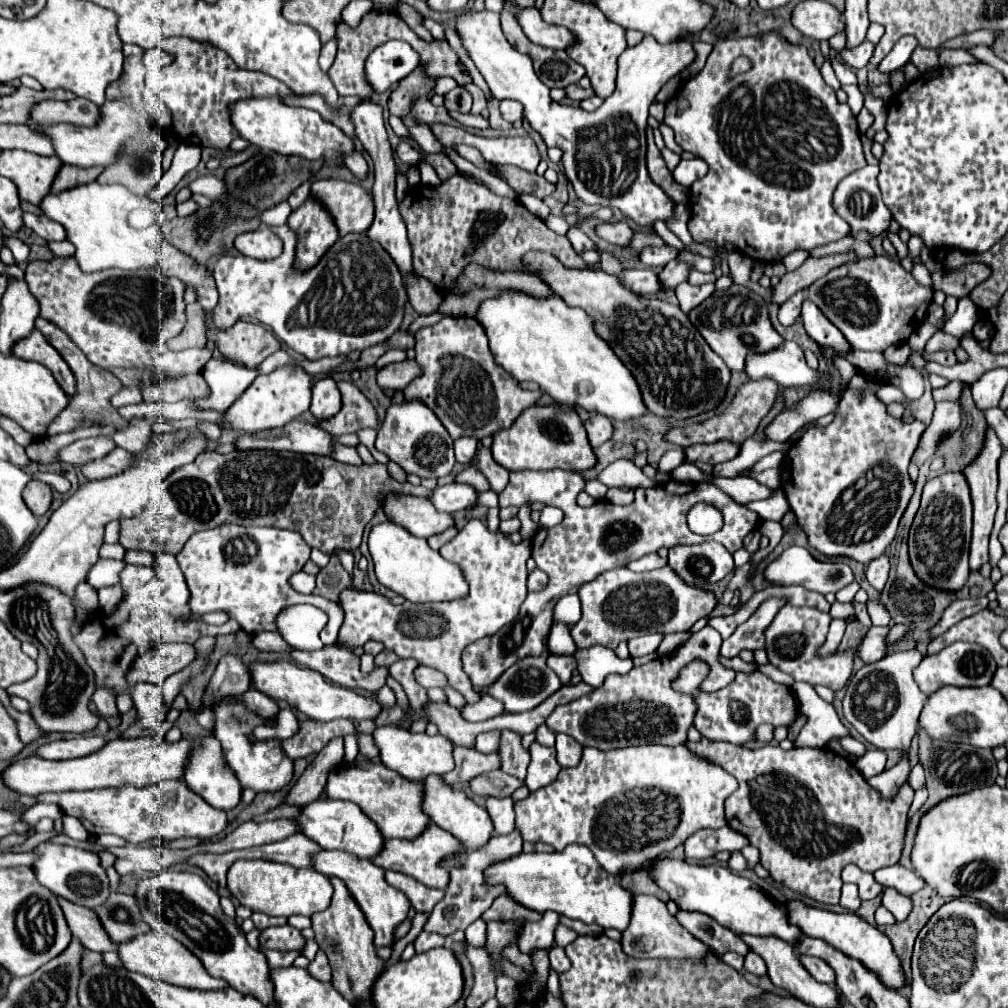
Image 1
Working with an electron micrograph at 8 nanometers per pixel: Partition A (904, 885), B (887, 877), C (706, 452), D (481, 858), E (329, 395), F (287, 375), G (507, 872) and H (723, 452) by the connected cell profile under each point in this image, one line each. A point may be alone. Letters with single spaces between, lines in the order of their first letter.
A B
C H
D
E
F
G

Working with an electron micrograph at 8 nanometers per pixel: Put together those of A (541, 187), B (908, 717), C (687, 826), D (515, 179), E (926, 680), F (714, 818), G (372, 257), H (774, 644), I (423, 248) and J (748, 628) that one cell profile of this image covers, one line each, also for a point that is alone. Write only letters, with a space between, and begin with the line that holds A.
A D
B
C F
E
G
H
I
J

